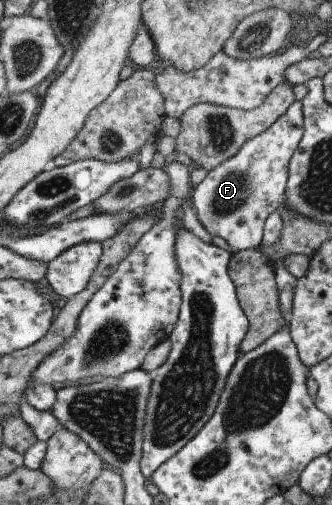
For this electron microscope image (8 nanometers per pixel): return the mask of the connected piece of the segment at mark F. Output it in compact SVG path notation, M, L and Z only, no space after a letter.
M295 101L259 136L247 140L241 150L208 171L207 176L191 190L190 200L203 228L227 241L230 253L260 247L265 220L284 200L289 160L295 154L304 133L301 101Z

